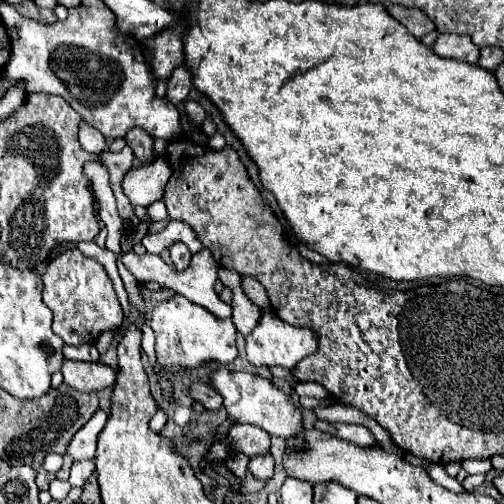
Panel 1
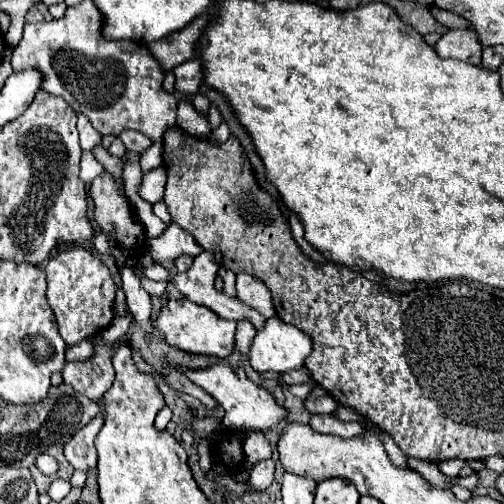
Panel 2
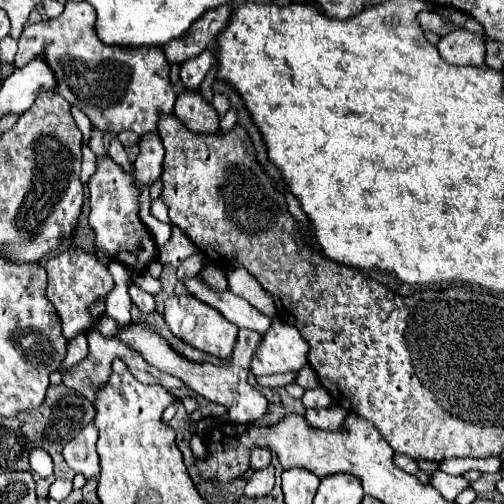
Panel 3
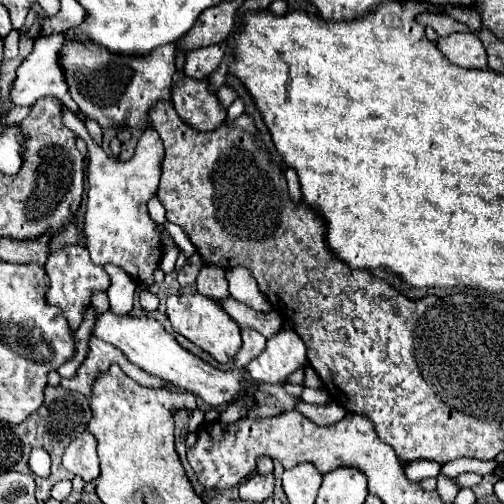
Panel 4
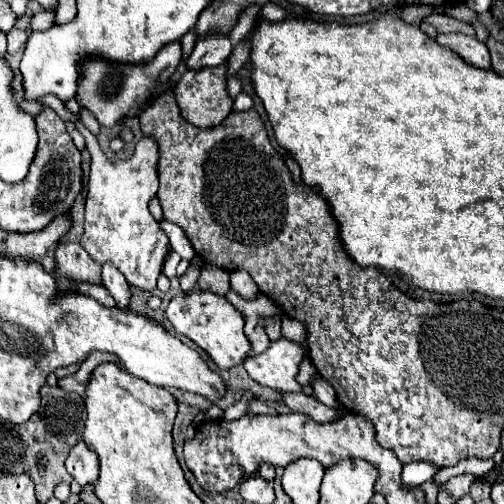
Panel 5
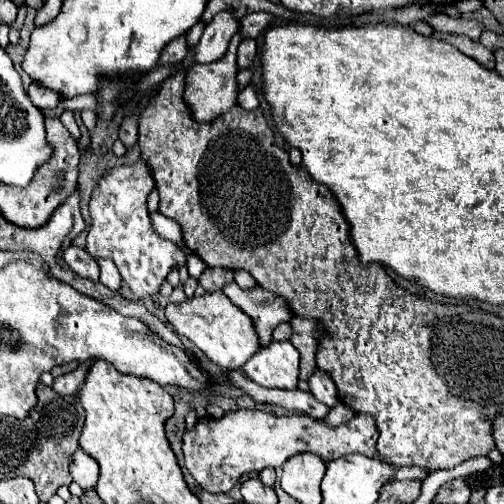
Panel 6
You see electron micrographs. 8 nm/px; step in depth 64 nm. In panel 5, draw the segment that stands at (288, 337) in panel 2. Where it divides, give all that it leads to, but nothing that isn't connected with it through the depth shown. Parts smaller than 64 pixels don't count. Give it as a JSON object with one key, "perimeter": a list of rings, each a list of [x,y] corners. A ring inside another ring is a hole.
{"perimeter":[[[288,338],[270,342],[270,348],[258,356],[244,360],[244,368],[258,384],[280,392],[300,392],[296,381],[298,366],[306,354],[306,348]]]}

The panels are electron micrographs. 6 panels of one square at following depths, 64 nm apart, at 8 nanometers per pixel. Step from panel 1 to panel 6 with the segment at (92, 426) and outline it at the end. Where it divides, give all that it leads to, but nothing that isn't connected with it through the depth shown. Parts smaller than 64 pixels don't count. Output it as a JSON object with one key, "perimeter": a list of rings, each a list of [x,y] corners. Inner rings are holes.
{"perimeter":[[[78,448],[70,460],[70,474],[80,488],[94,488],[98,482],[98,462]]]}

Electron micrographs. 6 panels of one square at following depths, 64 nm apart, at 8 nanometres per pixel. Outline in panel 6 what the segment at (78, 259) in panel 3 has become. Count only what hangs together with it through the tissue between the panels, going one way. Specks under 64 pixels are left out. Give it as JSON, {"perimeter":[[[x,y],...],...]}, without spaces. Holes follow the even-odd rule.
{"perimeter":[[[76,244],[68,246],[62,252],[62,260],[68,264],[68,268],[78,274],[80,278],[88,278],[98,282],[98,262],[92,260],[92,256],[88,256],[88,252]]]}

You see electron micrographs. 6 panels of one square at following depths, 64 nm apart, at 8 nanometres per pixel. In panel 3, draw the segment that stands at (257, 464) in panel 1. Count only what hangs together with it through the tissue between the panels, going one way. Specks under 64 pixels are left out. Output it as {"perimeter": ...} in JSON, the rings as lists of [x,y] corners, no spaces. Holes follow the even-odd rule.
{"perimeter":[[[268,466],[268,468],[256,470],[250,476],[250,480],[246,482],[244,494],[248,498],[260,498],[260,496],[266,496],[268,492],[272,492],[272,488],[274,488],[274,466]]]}

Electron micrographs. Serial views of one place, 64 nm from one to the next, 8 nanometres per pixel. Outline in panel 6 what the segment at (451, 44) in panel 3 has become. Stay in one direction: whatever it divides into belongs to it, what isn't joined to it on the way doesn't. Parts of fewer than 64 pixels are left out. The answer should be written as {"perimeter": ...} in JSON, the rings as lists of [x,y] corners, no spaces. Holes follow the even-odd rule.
{"perimeter":[[[434,32],[434,36],[440,38],[440,40],[444,40],[444,42],[448,42],[448,44],[452,44],[452,46],[456,46],[462,54],[474,58],[474,60],[476,60],[478,64],[482,64],[484,68],[488,68],[488,70],[494,68],[494,56],[492,56],[492,50],[484,48],[480,42],[474,42],[474,40],[470,40],[468,36],[442,34],[442,32]]]}

